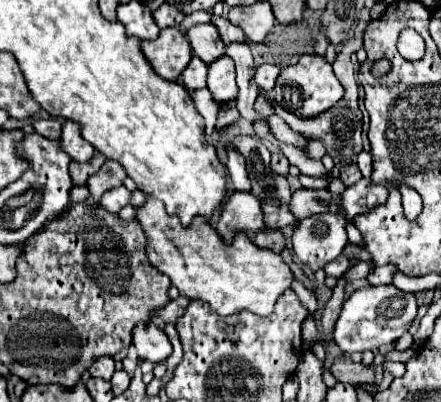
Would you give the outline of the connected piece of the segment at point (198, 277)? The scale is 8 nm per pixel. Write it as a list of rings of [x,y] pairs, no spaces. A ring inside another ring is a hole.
[[[147,196],[145,206],[139,208],[137,220],[141,222],[141,226],[145,230],[145,236],[147,236],[147,256],[151,260],[151,264],[157,266],[157,270],[161,270],[163,274],[169,276],[171,284],[179,290],[181,296],[187,296],[191,300],[203,300],[221,316],[231,316],[231,314],[237,314],[241,310],[249,310],[257,316],[269,316],[273,312],[273,306],[275,306],[277,298],[287,288],[291,288],[293,272],[283,262],[281,254],[255,246],[249,240],[249,236],[243,234],[243,232],[239,232],[235,236],[233,244],[227,246],[221,240],[221,236],[217,234],[217,230],[213,230],[203,218],[195,218],[189,228],[183,228],[181,222],[175,216],[167,214],[163,202],[153,198],[153,196]]]

